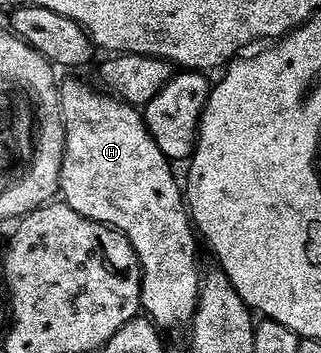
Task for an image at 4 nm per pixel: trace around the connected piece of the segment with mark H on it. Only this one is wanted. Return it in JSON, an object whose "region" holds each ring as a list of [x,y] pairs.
{"region":[[[62,78],[59,86],[61,88],[63,121],[65,122],[65,152],[63,153],[63,161],[61,162],[60,198],[68,207],[75,209],[83,217],[87,217],[91,221],[105,223],[109,227],[114,227],[119,233],[123,233],[127,237],[127,241],[131,241],[131,245],[139,257],[139,265],[141,266],[141,311],[162,332],[168,333],[168,331],[173,331],[176,327],[181,326],[181,328],[184,328],[193,321],[193,314],[197,308],[197,295],[201,292],[203,271],[199,266],[199,258],[195,251],[194,237],[191,235],[191,229],[186,227],[185,223],[184,212],[187,209],[187,204],[183,198],[183,187],[179,179],[173,176],[172,169],[169,168],[172,167],[170,159],[159,149],[159,145],[155,145],[155,141],[145,124],[144,114],[138,108],[132,107],[129,103],[124,103],[122,99],[117,99],[114,95],[108,94],[96,86],[93,86],[94,88],[88,87],[81,79]]]}

